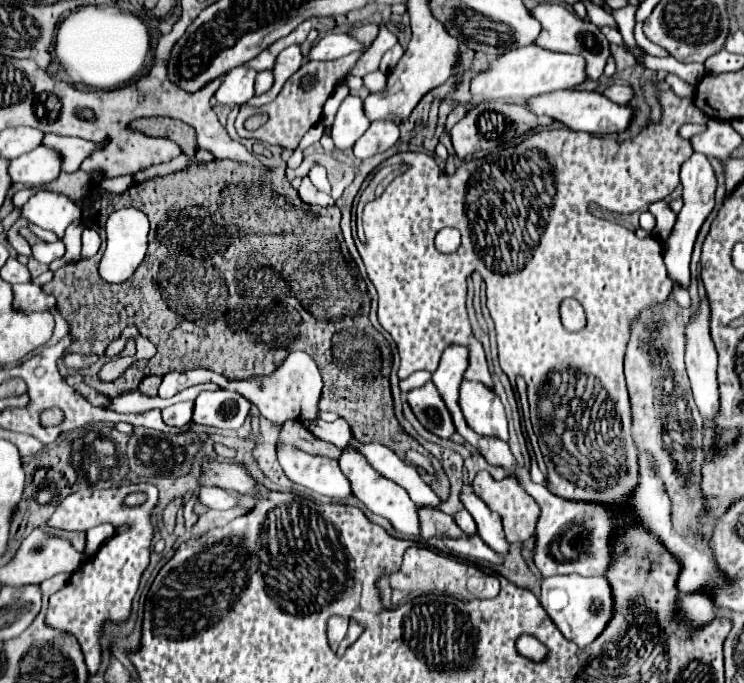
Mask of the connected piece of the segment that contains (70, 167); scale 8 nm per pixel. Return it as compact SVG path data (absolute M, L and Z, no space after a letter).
M48 133L42 143L52 145L54 149L60 149L60 155L64 157L62 171L70 171L70 173L80 169L80 163L98 149L94 141L86 141L80 137L62 137L54 133Z

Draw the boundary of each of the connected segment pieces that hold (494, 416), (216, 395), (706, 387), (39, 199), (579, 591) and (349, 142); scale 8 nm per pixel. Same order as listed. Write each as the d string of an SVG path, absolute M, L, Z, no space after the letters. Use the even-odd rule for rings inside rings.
M462 381L460 407L466 423L480 435L494 435L508 441L508 421L498 395L476 381Z
M204 391L198 395L194 405L192 419L204 427L218 429L238 429L248 413L252 403L240 393L232 391Z
M706 299L702 301L702 311L700 315L688 325L686 329L686 369L688 369L688 377L692 383L692 395L694 395L694 403L702 415L702 419L706 421L714 421L718 417L718 409L720 409L720 401L718 401L718 379L716 379L716 347L710 339L710 311L708 311L708 303Z
M40 191L22 207L22 215L42 229L54 231L60 239L64 229L80 217L78 205L64 193Z
M560 575L542 579L540 603L554 621L554 625L560 629L560 633L578 647L590 645L614 617L614 595L610 583L604 577Z
M348 95L338 113L336 113L336 121L332 125L332 141L336 145L336 149L346 151L352 149L356 139L368 129L370 121L364 117L362 111L362 99Z

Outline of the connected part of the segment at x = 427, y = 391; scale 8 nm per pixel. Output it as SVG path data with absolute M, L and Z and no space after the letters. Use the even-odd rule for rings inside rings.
M432 381L410 391L406 399L408 399L414 415L426 429L430 429L432 433L436 433L438 437L444 437L444 439L452 437L452 433L456 431L456 427L452 423L452 415Z

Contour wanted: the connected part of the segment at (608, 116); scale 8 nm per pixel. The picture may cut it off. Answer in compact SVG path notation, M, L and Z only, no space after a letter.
M564 89L564 91L546 93L542 97L532 97L526 105L528 105L528 109L532 109L532 113L554 117L554 119L566 123L572 131L586 131L586 133L594 133L594 135L622 133L628 129L628 125L634 117L632 105L618 105L618 103L610 101L606 95L602 95L600 91Z

